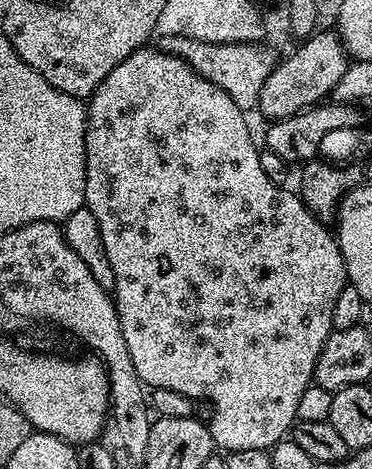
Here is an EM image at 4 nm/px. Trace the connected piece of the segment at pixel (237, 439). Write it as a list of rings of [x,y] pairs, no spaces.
[[[143,48],[143,49],[141,49],[141,50],[134,50],[134,51],[132,51],[132,52],[131,52],[131,53],[130,53],[130,55],[129,55],[129,56],[127,56],[127,57],[126,57],[126,58],[125,58],[125,59],[124,59],[124,61],[122,61],[122,62],[121,62],[121,63],[120,63],[120,64],[116,64],[116,68],[112,68],[112,72],[108,72],[108,76],[104,76],[104,80],[103,80],[103,81],[102,81],[102,82],[101,82],[101,84],[99,84],[99,86],[97,86],[97,87],[96,87],[96,89],[94,89],[94,93],[93,93],[93,94],[91,94],[91,95],[90,95],[90,97],[89,97],[89,99],[88,99],[88,105],[87,105],[87,107],[86,107],[86,205],[85,205],[85,209],[88,209],[88,210],[90,210],[90,211],[91,211],[91,212],[92,212],[92,216],[96,216],[96,220],[97,220],[97,221],[98,221],[98,223],[99,223],[99,224],[100,224],[100,240],[104,240],[104,252],[108,252],[108,264],[112,264],[112,272],[113,272],[113,273],[114,273],[114,288],[113,288],[113,291],[112,291],[112,297],[113,297],[113,299],[114,299],[114,306],[115,306],[115,308],[116,308],[116,309],[117,309],[117,310],[118,310],[118,315],[119,315],[119,316],[120,316],[120,328],[121,328],[121,329],[122,329],[122,331],[123,331],[123,332],[124,332],[124,344],[128,344],[128,353],[130,353],[130,354],[131,354],[131,355],[132,355],[132,364],[136,364],[136,372],[137,372],[137,373],[138,373],[138,375],[139,375],[139,376],[141,376],[141,377],[142,377],[142,381],[143,381],[143,383],[145,383],[145,385],[146,385],[146,386],[147,386],[147,387],[150,387],[150,388],[157,388],[157,387],[159,387],[159,386],[169,386],[169,387],[171,387],[171,388],[188,388],[188,393],[189,393],[189,395],[190,395],[190,397],[191,397],[191,398],[193,398],[193,399],[195,399],[195,400],[201,400],[201,398],[203,398],[203,400],[204,400],[204,401],[206,401],[206,402],[211,402],[211,404],[212,404],[212,405],[214,405],[214,419],[212,419],[212,420],[211,420],[211,419],[209,419],[209,422],[208,422],[208,425],[209,425],[209,427],[210,427],[210,435],[212,435],[212,436],[213,436],[213,437],[214,437],[214,444],[215,444],[215,447],[217,447],[217,449],[218,449],[218,450],[219,450],[219,451],[222,451],[222,452],[229,452],[229,451],[232,451],[232,450],[239,450],[239,449],[240,449],[240,448],[260,448],[260,449],[261,449],[261,450],[269,450],[269,449],[270,449],[270,447],[272,447],[272,446],[274,446],[274,445],[275,445],[275,444],[277,444],[277,443],[278,443],[278,442],[281,442],[281,441],[283,441],[283,439],[285,439],[285,438],[286,438],[286,437],[287,437],[287,435],[289,435],[289,434],[290,434],[290,433],[291,433],[291,430],[292,430],[292,427],[293,427],[293,425],[294,425],[294,423],[295,423],[295,421],[296,421],[296,419],[297,419],[297,417],[298,417],[298,413],[297,413],[297,412],[296,412],[296,408],[297,408],[297,407],[298,407],[298,405],[299,405],[299,404],[300,404],[300,396],[301,396],[301,395],[303,395],[303,393],[304,393],[304,388],[308,388],[308,387],[309,387],[309,386],[310,386],[310,385],[311,385],[311,384],[312,384],[312,383],[313,383],[313,381],[314,381],[314,365],[315,365],[315,364],[316,364],[316,360],[317,360],[317,359],[318,359],[318,357],[319,357],[319,356],[320,356],[320,352],[321,352],[321,351],[322,351],[322,349],[323,349],[323,348],[324,348],[324,344],[325,344],[325,343],[326,343],[326,341],[327,341],[327,340],[328,340],[328,336],[329,336],[329,335],[330,335],[330,331],[331,331],[331,330],[333,330],[333,329],[334,329],[334,326],[333,326],[333,309],[334,309],[334,308],[335,308],[335,306],[336,306],[336,302],[337,302],[337,297],[338,297],[338,296],[340,296],[340,294],[341,294],[341,292],[342,292],[342,290],[343,290],[343,289],[345,289],[345,288],[346,288],[346,287],[347,287],[347,285],[348,285],[348,279],[347,279],[347,276],[346,276],[346,265],[345,265],[345,264],[344,264],[344,256],[343,256],[343,255],[342,255],[342,253],[341,253],[341,252],[340,252],[340,248],[339,248],[339,247],[338,247],[338,240],[337,240],[337,237],[335,237],[335,235],[334,235],[334,234],[333,234],[333,233],[332,233],[332,230],[331,230],[331,227],[330,227],[330,230],[329,230],[329,228],[328,228],[328,227],[326,227],[326,226],[329,226],[329,225],[327,225],[327,223],[326,223],[326,222],[325,222],[325,221],[323,221],[323,219],[320,219],[320,218],[317,218],[317,217],[316,217],[316,216],[315,216],[315,214],[314,214],[314,213],[313,213],[313,212],[312,212],[312,211],[311,211],[311,210],[309,210],[309,208],[308,208],[308,207],[306,207],[306,205],[305,205],[305,204],[303,204],[303,202],[302,202],[302,200],[301,200],[301,197],[299,197],[299,195],[298,195],[298,194],[297,194],[297,193],[294,193],[294,194],[289,194],[289,192],[288,192],[288,191],[286,191],[286,190],[282,190],[282,189],[286,189],[286,188],[283,188],[283,187],[282,187],[282,186],[281,186],[281,185],[279,185],[279,183],[277,183],[277,182],[273,182],[273,181],[272,181],[272,180],[268,180],[268,176],[267,176],[267,175],[265,175],[265,173],[264,173],[264,168],[260,168],[260,150],[259,150],[259,147],[258,147],[258,148],[256,148],[256,147],[254,147],[254,138],[253,138],[253,136],[252,136],[252,135],[250,135],[250,130],[249,130],[249,128],[248,128],[248,127],[246,127],[246,118],[245,118],[245,116],[244,116],[244,115],[242,115],[242,110],[241,110],[241,108],[240,108],[240,107],[238,107],[238,102],[237,102],[237,100],[236,100],[236,99],[234,99],[234,98],[233,98],[233,96],[232,96],[232,95],[233,95],[233,93],[231,93],[231,91],[230,91],[230,90],[222,90],[222,89],[220,89],[220,88],[219,88],[219,87],[218,87],[218,86],[217,86],[217,85],[216,85],[216,84],[212,84],[212,83],[211,83],[211,82],[209,82],[209,81],[208,81],[208,79],[207,79],[207,78],[205,78],[205,77],[204,77],[204,76],[200,76],[200,75],[199,75],[199,74],[197,74],[197,73],[196,73],[196,71],[195,71],[195,70],[193,70],[193,68],[192,68],[192,67],[191,67],[191,66],[189,66],[189,64],[187,64],[187,63],[186,63],[186,62],[185,62],[185,61],[184,61],[184,60],[183,60],[183,58],[177,58],[177,57],[176,57],[176,56],[172,56],[172,55],[171,55],[171,54],[165,54],[165,53],[164,53],[164,52],[163,52],[163,50],[162,50],[162,49],[160,49],[160,48],[154,48],[154,50],[150,50],[150,49],[151,49],[151,48]]]

